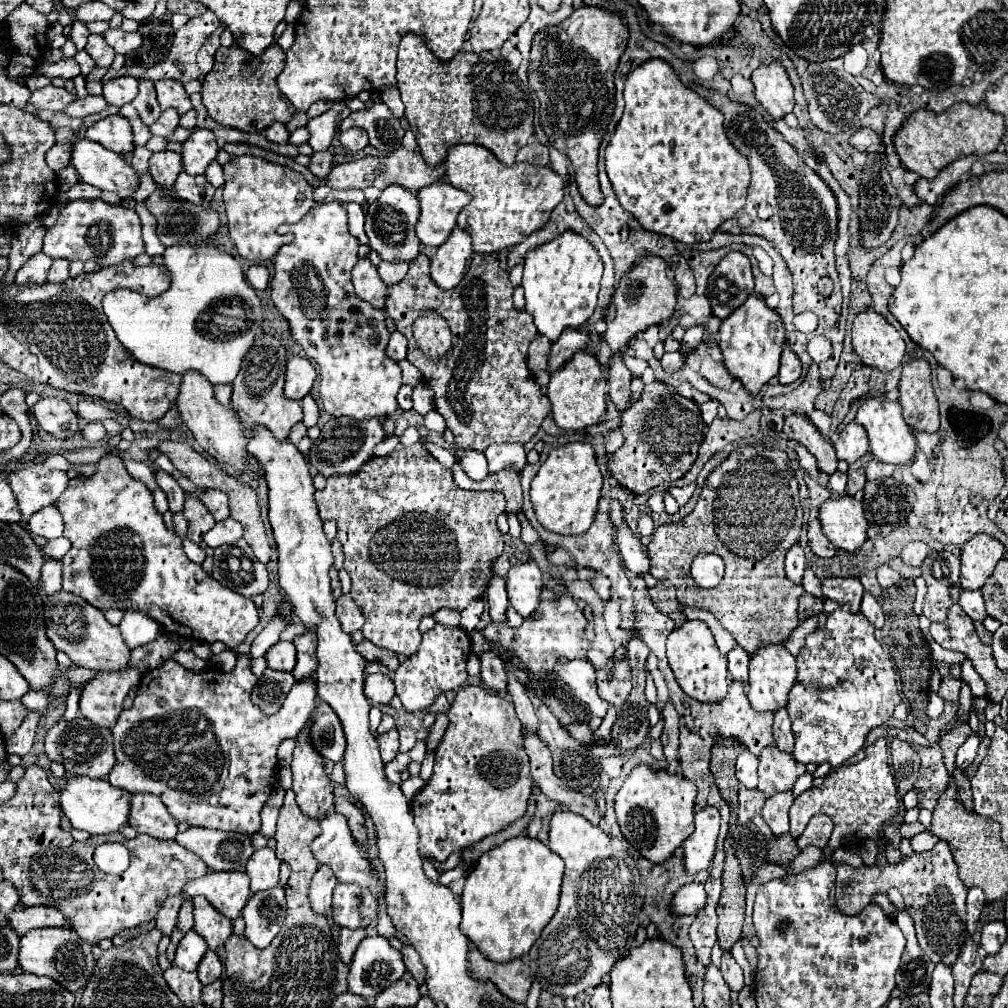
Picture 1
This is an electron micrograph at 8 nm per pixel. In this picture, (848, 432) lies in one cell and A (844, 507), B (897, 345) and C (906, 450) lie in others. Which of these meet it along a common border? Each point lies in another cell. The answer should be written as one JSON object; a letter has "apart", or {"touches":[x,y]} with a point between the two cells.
{"A":"apart","B":"apart","C":{"touches":[865,432]}}

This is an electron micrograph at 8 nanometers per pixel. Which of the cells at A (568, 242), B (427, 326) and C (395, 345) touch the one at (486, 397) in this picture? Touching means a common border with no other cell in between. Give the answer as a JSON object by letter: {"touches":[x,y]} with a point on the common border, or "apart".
{"A":{"touches":[532,320]},"B":{"touches":[448,329]},"C":{"touches":[407,340]}}

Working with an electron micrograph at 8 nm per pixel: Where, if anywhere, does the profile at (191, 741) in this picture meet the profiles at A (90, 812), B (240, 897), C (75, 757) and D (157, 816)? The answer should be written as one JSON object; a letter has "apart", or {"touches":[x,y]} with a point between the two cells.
{"A":{"touches":[118,787]},"B":"apart","C":{"touches":[113,752]},"D":{"touches":[161,802]}}

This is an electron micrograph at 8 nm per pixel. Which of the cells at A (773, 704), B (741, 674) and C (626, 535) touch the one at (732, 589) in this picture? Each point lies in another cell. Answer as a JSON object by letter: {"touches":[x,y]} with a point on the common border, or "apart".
{"A":{"touches":[764,646]},"B":{"touches":[743,648]},"C":{"touches":[649,558]}}

